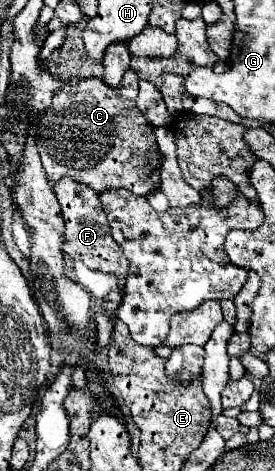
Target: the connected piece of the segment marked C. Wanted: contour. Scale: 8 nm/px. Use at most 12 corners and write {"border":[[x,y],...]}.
{"border":[[94,77],[62,85],[36,131],[50,185],[160,189],[154,127]]}

